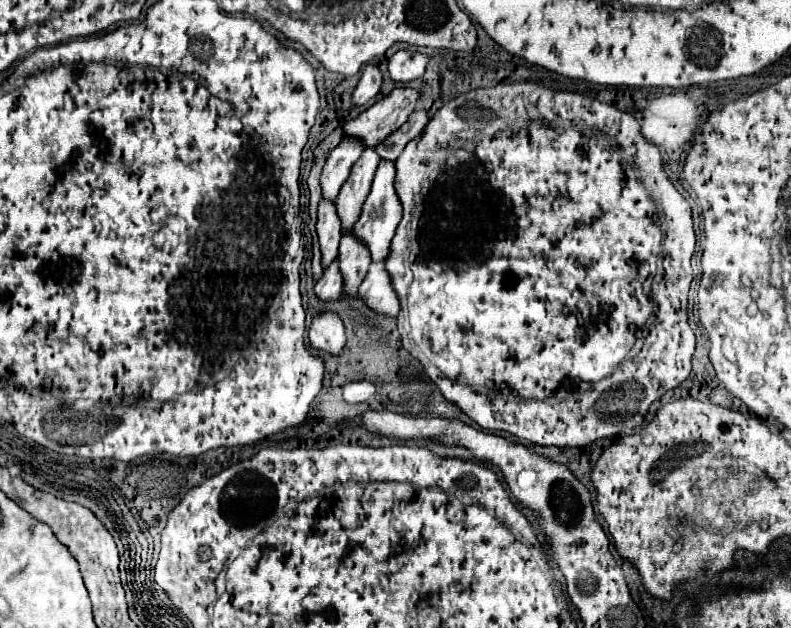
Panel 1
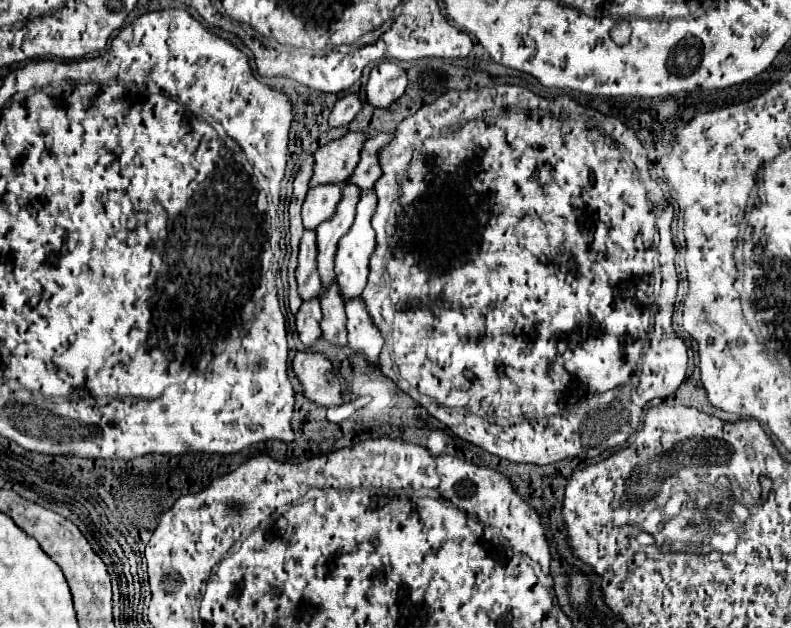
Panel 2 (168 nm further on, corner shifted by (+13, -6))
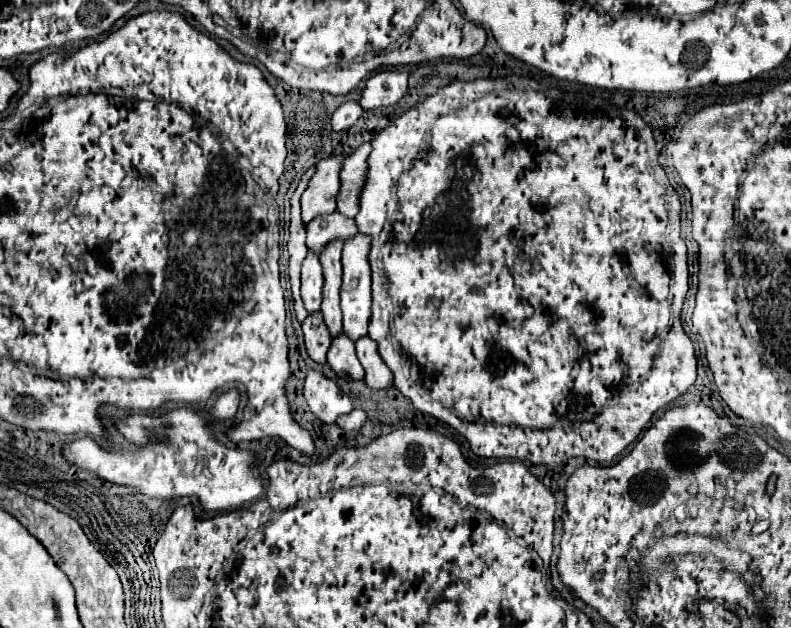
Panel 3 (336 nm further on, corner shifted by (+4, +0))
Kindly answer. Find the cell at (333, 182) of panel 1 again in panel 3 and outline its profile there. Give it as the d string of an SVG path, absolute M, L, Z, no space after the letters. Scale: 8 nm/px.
M331 213L331 215L321 215L309 223L307 229L307 247L315 255L321 255L325 251L325 245L329 241L343 239L347 241L349 237L355 237L357 225L353 219L341 217L341 213Z

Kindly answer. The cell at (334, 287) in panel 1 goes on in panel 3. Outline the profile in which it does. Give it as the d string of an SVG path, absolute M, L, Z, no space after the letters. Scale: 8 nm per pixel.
M317 313L317 315L307 317L305 323L303 323L303 333L305 333L307 355L315 363L325 365L327 363L327 351L329 351L331 339L329 339L329 331L327 331L327 327L323 323L323 315Z

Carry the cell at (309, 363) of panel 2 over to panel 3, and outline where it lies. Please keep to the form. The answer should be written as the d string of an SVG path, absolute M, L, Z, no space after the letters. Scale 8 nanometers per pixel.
M309 369L303 385L303 395L311 413L323 423L335 423L337 417L351 413L353 403L349 397L341 395L341 389L335 379L323 377L319 371Z

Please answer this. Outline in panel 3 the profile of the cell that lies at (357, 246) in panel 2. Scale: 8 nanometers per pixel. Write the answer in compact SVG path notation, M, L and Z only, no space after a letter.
M357 233L343 245L343 287L341 287L341 309L343 309L343 333L357 341L367 335L371 317L371 267L367 261L369 237Z

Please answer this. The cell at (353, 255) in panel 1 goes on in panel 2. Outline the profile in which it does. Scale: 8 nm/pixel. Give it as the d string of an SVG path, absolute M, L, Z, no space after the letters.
M336 281L328 285L324 291L322 303L322 335L326 341L336 345L346 345L346 313L344 313L344 299L340 299L340 291Z

